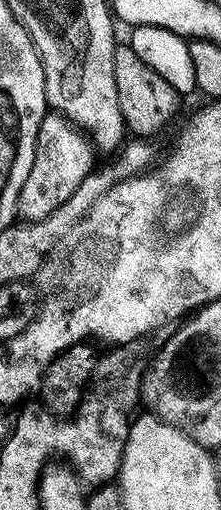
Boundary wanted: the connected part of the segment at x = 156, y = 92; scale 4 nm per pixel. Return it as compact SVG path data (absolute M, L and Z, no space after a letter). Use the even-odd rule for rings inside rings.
M121 43L113 50L115 63L115 91L119 91L119 111L123 111L125 128L134 138L153 139L160 129L165 129L177 113L179 94L159 71L151 71L139 55L127 43Z

